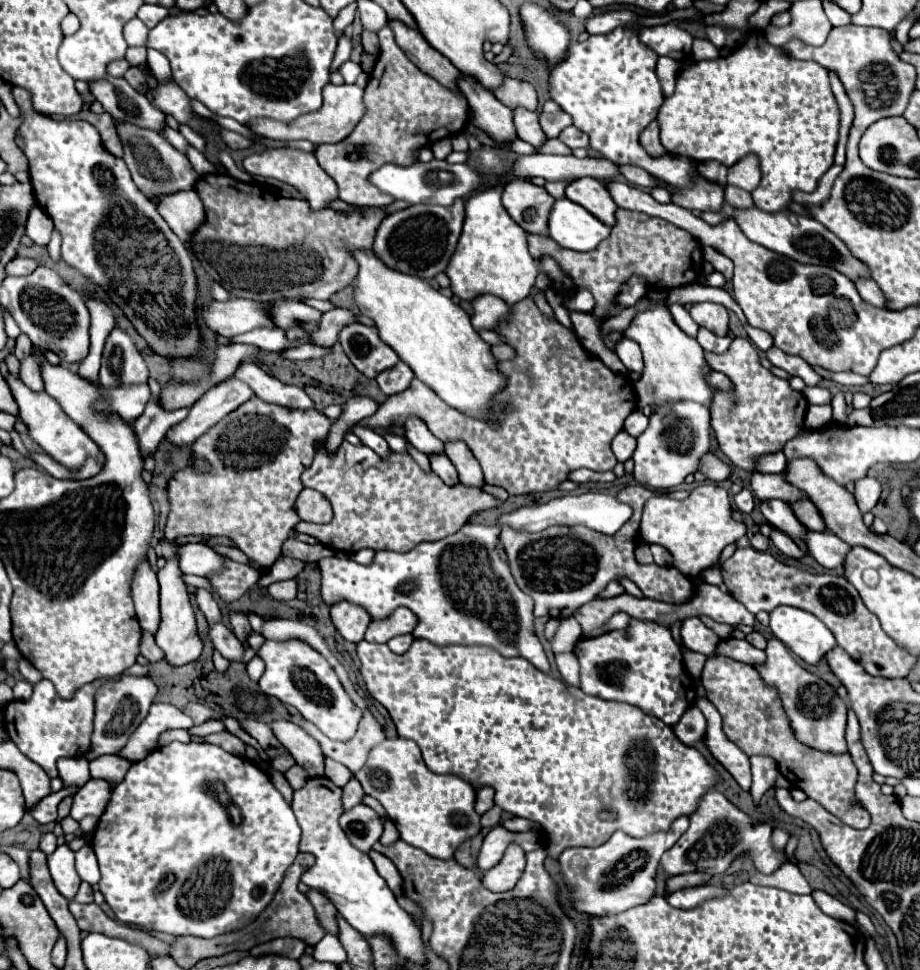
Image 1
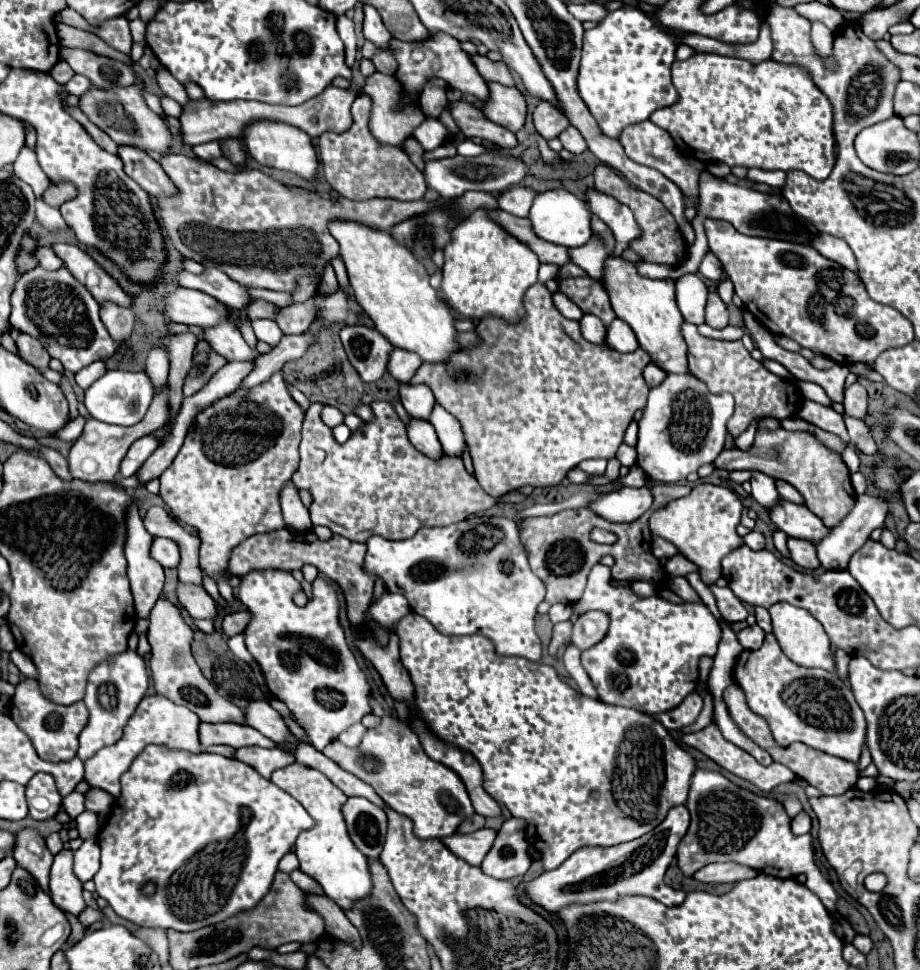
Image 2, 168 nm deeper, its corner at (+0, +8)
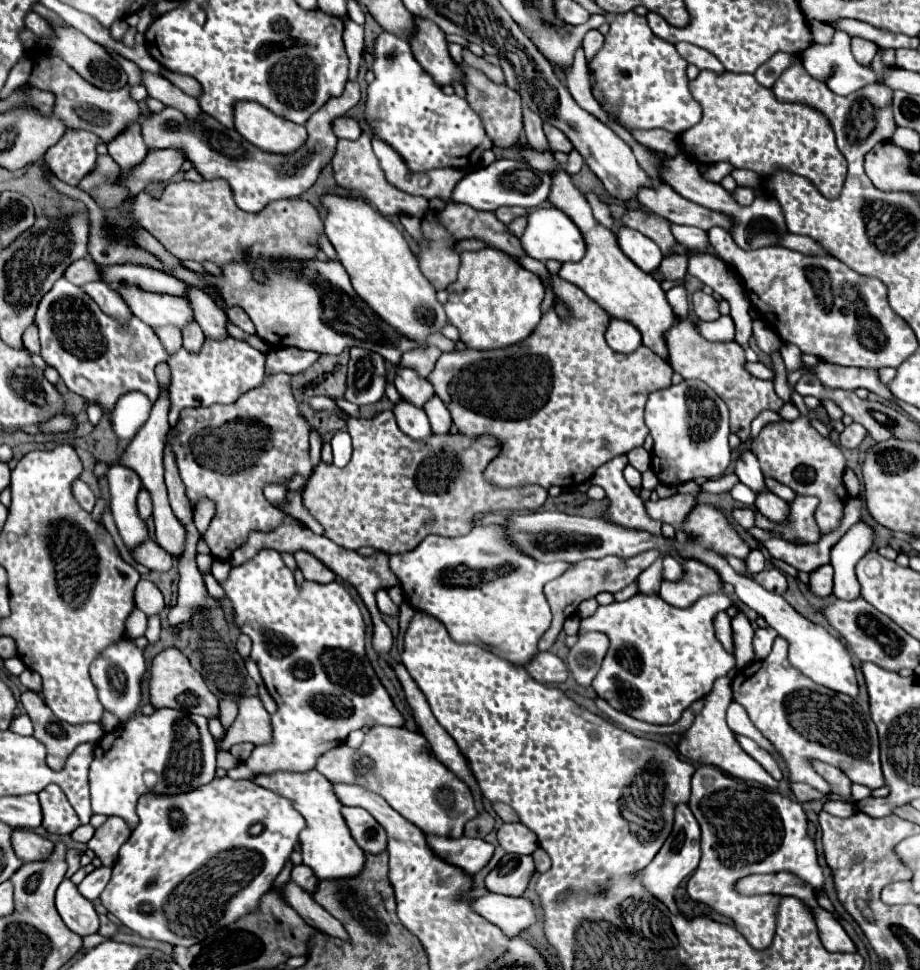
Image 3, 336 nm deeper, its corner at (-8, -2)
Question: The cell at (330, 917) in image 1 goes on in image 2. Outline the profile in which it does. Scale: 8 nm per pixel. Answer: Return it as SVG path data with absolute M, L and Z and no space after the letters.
M294 869L294 871L290 873L290 877L292 877L292 881L294 881L302 891L306 891L306 893L314 893L314 895L322 895L322 893L324 893L322 887L320 887L312 877L308 877L306 873L302 873L300 869Z

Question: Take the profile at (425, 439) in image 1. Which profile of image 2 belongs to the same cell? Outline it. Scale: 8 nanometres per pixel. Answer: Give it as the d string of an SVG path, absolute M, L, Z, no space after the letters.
M400 383L400 401L410 417L428 419L432 413L432 403L436 403L428 385L410 385Z

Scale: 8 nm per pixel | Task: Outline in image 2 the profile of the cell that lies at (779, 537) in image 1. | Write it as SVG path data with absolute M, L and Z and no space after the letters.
M788 539L788 549L792 553L792 561L804 569L818 569L820 561L816 557L816 549L810 541L804 539Z

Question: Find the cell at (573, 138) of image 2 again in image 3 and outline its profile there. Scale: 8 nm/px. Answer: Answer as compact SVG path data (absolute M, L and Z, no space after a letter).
M572 149L570 151L570 161L568 161L568 165L566 165L566 171L572 175L572 173L578 173L580 169L582 169L582 165L584 165L584 157L580 157L580 153L576 153L576 149Z

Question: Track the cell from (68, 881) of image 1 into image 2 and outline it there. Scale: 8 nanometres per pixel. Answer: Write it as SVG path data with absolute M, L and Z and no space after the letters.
M68 849L54 857L50 869L50 897L60 911L74 917L78 917L86 907L82 899L82 881L72 871L72 851Z

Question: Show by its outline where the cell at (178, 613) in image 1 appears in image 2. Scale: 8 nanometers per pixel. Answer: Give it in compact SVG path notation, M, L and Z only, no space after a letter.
M160 599L156 607L152 609L148 627L148 641L152 645L150 653L150 673L154 687L160 695L172 699L174 703L180 703L194 711L202 721L206 723L220 723L220 721L232 721L232 723L244 723L244 711L238 709L234 703L218 695L214 685L200 673L200 667L196 665L190 643L192 643L192 629L184 623L178 607L174 607L170 601Z

